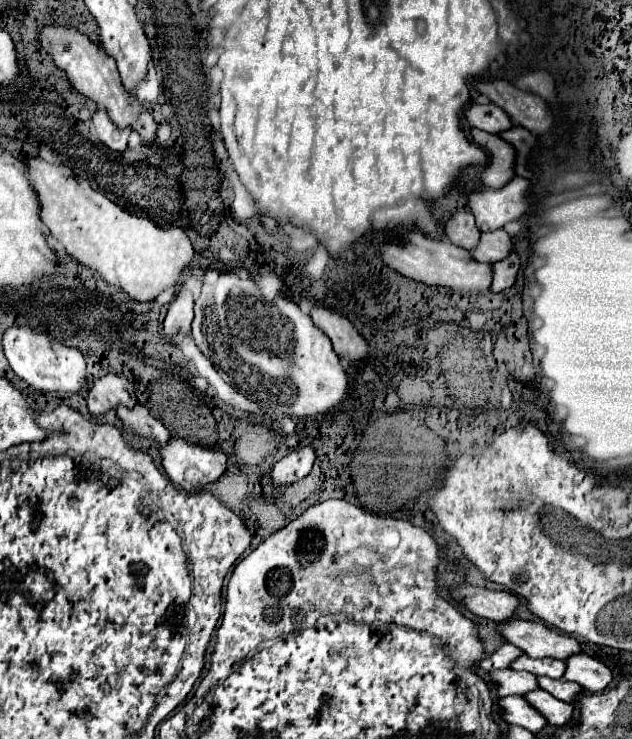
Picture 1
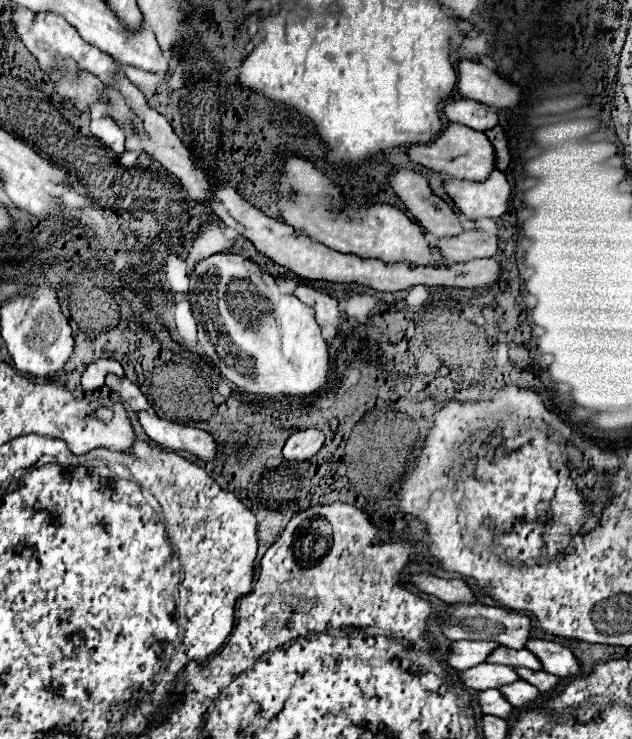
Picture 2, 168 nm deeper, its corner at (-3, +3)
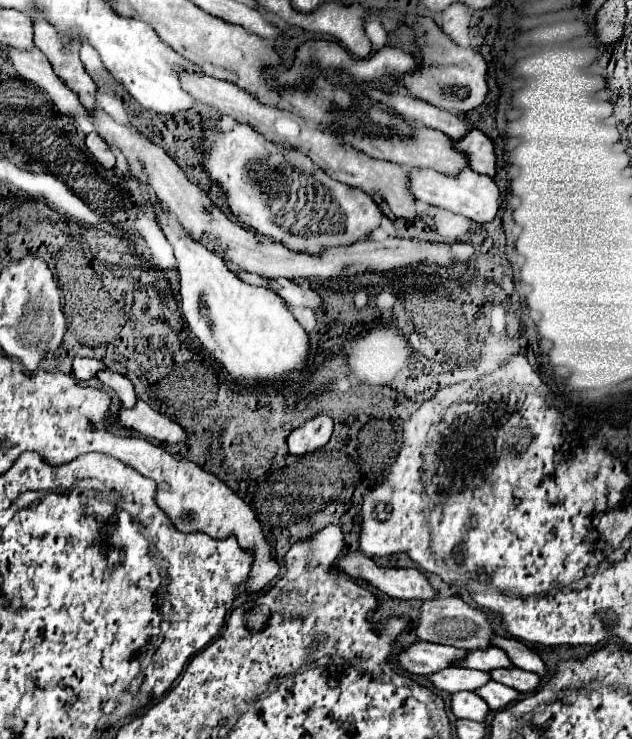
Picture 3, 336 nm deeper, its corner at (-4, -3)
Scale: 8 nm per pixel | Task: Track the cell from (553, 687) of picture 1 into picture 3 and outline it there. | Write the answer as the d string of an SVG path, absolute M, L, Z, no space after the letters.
M498 668L498 670L490 670L490 678L504 684L504 686L510 686L518 692L534 692L540 684L540 678L532 672L526 672L526 670L518 670L518 668Z

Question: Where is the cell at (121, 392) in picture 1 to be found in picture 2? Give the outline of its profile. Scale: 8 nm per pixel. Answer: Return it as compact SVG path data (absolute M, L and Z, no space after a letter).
M103 358L103 360L91 362L91 364L85 368L83 376L81 376L81 386L83 386L83 390L89 392L89 394L101 390L103 384L105 384L105 376L107 376L107 374L115 374L115 376L123 378L123 376L125 376L125 370L123 370L123 366L121 366L119 362L115 362L115 360L105 360L105 358Z

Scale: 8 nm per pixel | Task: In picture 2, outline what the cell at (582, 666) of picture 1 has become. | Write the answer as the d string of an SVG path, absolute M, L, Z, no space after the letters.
M533 638L527 642L527 650L531 650L535 656L539 656L539 660L543 660L543 670L547 670L559 678L573 678L581 672L579 660L563 644Z

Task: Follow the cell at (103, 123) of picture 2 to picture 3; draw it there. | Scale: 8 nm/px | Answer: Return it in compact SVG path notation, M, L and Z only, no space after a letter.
M88 134L88 154L92 154L94 162L100 162L100 166L114 166L114 154L110 152L110 148L106 146L106 142L98 136L98 134Z

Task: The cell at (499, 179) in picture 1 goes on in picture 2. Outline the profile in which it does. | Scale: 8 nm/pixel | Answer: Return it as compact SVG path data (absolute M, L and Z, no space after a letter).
M449 124L431 144L415 144L409 148L409 158L435 172L445 172L455 178L483 182L495 170L495 148L483 132L465 128L463 124Z

